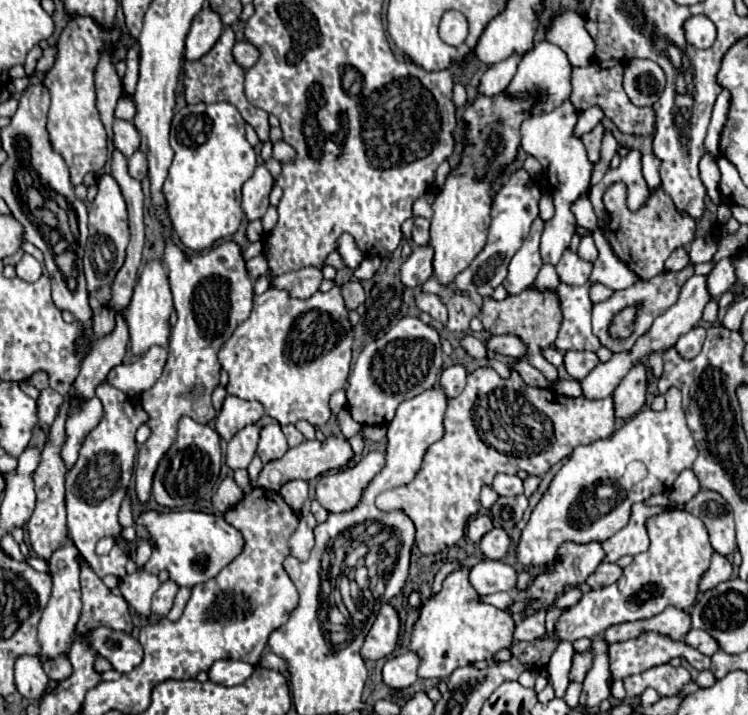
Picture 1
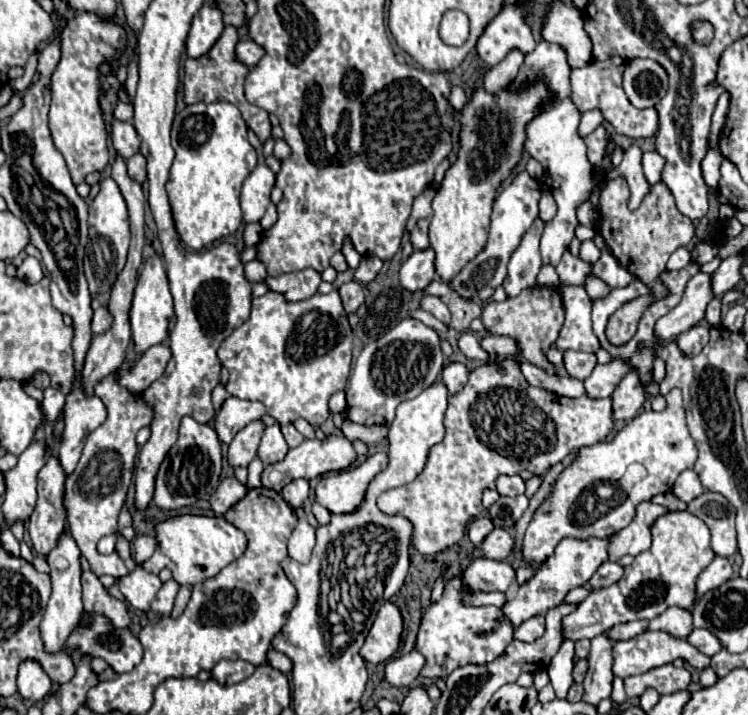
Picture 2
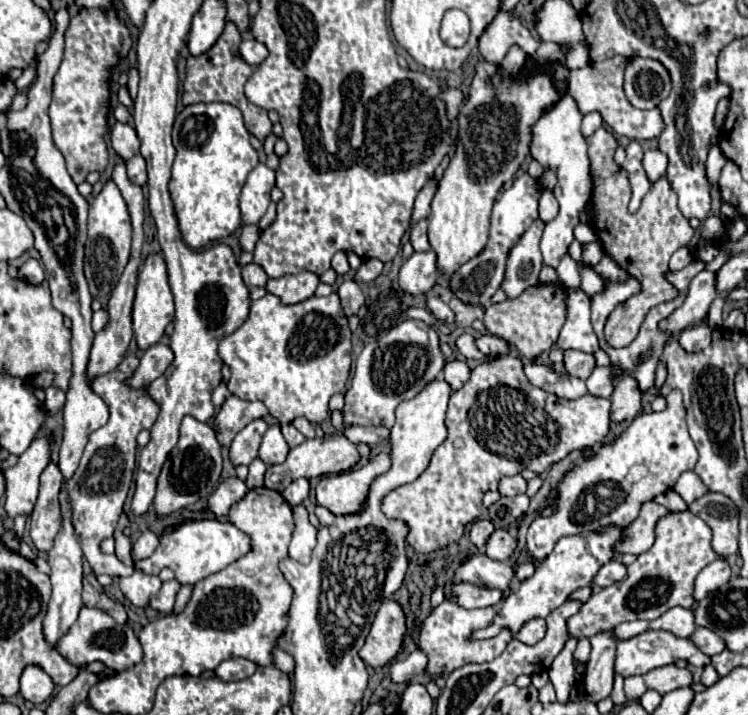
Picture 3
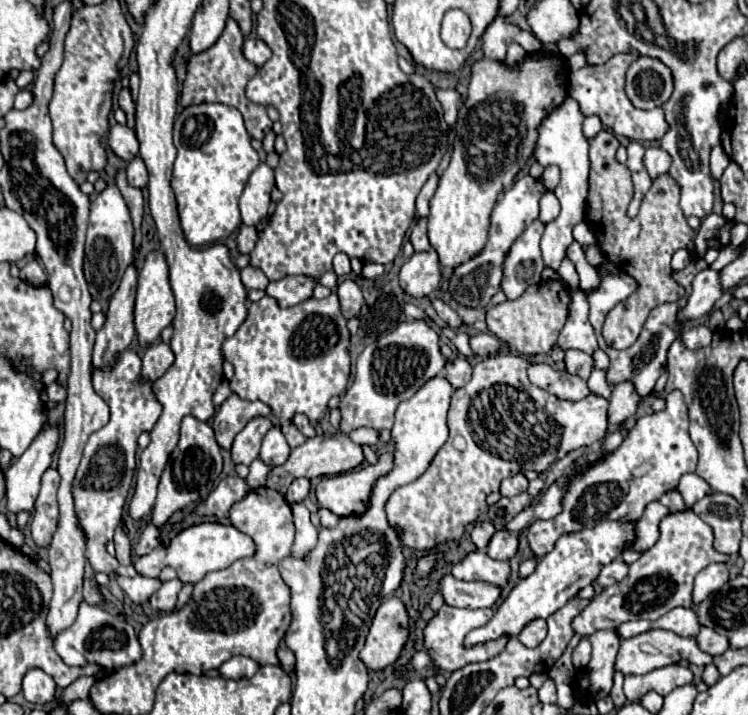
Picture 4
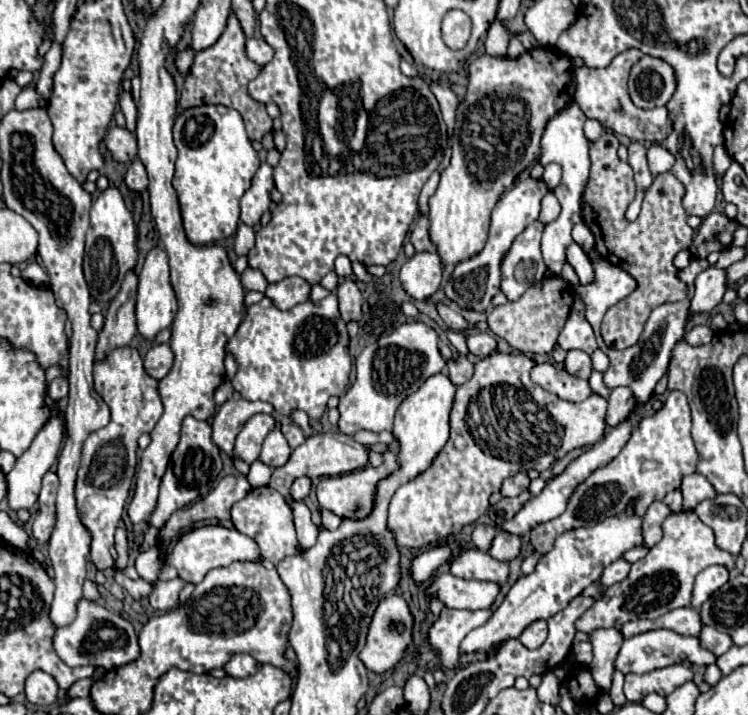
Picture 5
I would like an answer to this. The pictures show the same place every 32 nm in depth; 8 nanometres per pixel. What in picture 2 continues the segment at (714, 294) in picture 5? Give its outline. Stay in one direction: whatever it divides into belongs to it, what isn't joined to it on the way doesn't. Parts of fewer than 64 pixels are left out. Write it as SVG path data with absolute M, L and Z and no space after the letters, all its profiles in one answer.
M698 272L684 290L684 300L668 312L668 316L662 316L656 322L656 336L660 338L660 344L666 344L668 340L676 340L682 332L696 326L704 314L706 306L714 298L712 292L712 274Z

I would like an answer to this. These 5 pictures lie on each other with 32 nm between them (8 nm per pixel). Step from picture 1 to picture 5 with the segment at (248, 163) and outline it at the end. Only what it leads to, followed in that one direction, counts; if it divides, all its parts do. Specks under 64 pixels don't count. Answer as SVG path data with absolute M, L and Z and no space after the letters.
M226 106L188 108L174 122L174 144L178 148L174 188L178 192L188 240L192 244L210 244L214 240L232 236L240 222L240 198L252 186L252 176L260 166L258 152L252 148L252 142L244 130L242 116Z

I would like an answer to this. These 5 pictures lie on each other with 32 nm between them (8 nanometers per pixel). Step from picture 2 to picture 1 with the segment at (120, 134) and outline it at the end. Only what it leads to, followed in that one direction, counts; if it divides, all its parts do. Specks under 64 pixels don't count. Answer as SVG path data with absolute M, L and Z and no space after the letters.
M114 120L114 146L120 150L126 158L130 158L138 146L140 146L140 136L134 128L132 122L126 120Z

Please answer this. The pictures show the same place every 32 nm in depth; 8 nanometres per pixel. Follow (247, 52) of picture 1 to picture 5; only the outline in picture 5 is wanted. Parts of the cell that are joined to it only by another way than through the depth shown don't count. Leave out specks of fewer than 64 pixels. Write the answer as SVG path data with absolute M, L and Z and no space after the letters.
M262 36L250 38L250 40L246 42L246 52L248 52L248 58L254 60L256 64L260 64L260 66L268 64L268 62L274 58L272 46L270 46Z

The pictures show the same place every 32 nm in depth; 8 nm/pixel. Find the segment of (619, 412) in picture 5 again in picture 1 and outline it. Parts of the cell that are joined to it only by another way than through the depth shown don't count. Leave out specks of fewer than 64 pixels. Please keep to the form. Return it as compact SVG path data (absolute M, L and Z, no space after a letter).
M636 364L612 394L616 418L628 420L640 412L646 400L646 368Z

